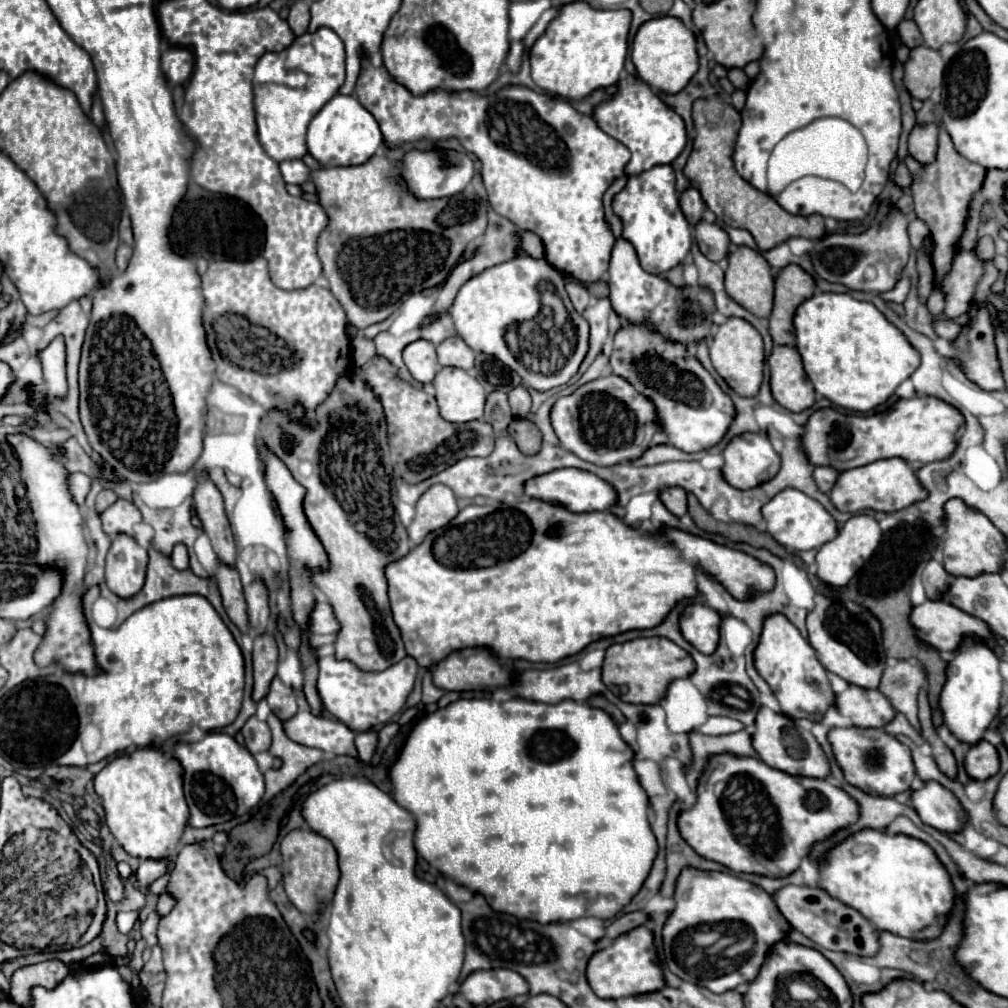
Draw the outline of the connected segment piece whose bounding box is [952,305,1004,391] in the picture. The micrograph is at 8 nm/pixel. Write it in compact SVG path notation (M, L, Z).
M984 305L972 309L970 325L962 329L960 337L952 345L958 351L956 357L960 359L968 379L972 379L984 391L1004 389L1004 379L996 357L994 329Z

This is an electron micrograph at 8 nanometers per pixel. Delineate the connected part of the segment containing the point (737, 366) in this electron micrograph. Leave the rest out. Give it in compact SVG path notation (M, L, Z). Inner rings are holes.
M730 317L718 327L718 333L710 341L710 359L716 373L742 397L754 397L762 383L764 371L764 343L760 333L744 319Z

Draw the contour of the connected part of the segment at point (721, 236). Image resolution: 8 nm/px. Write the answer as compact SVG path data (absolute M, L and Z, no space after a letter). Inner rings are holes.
M700 221L694 227L694 241L700 247L700 251L710 259L710 261L720 261L728 255L730 251L730 239L726 235L726 231L714 223L708 221Z

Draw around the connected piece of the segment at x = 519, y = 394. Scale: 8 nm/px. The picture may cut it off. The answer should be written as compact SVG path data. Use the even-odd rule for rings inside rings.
M514 387L510 393L508 393L508 401L510 401L510 407L512 407L512 413L516 417L526 417L528 411L530 411L530 393L524 389L524 387Z

